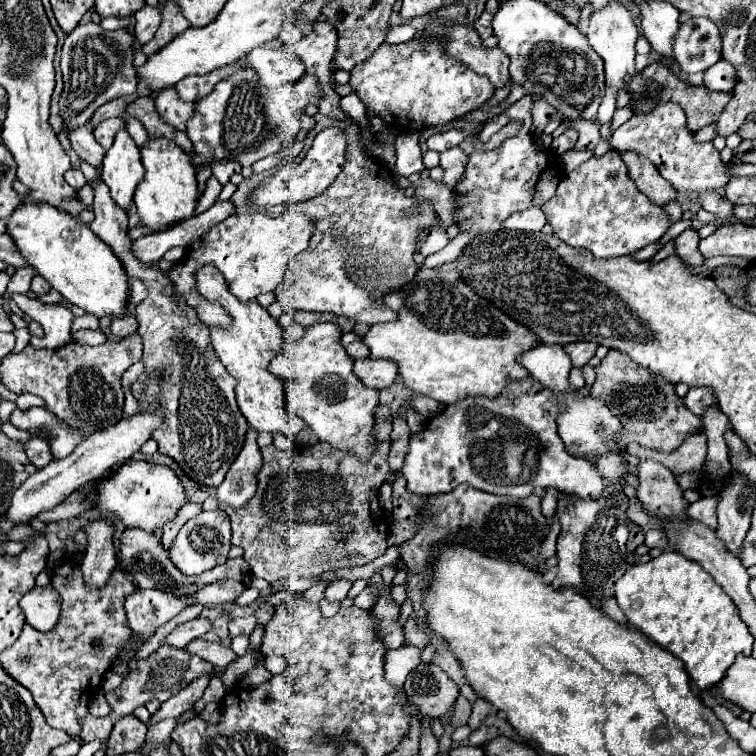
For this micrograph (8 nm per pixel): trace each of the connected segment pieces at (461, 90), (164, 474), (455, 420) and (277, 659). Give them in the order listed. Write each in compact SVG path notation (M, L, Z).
M414 38L404 44L386 44L384 42L368 60L364 60L362 64L358 64L352 70L350 86L360 96L360 100L364 104L368 104L370 112L380 116L386 122L386 126L394 126L396 134L420 132L428 126L438 126L438 124L446 124L454 118L462 118L464 114L480 108L494 94L494 86L490 84L490 80L486 76L476 74L474 70L464 66L460 60L452 60L444 52L444 46L438 44L436 40L428 42L422 38Z
M124 462L110 478L102 482L96 480L96 492L92 494L98 508L114 512L128 528L142 528L154 532L162 528L184 504L182 482L166 466L156 466L148 462Z
M526 378L522 382L512 382L498 398L472 396L456 404L446 406L446 410L434 416L424 430L412 434L410 452L406 456L402 474L406 476L406 488L418 496L452 492L458 484L470 484L476 490L526 498L534 488L556 488L568 494L578 494L580 498L598 498L604 490L600 474L584 458L574 458L566 452L564 442L556 432L556 416L560 414L560 404L556 396L546 390L538 380Z
M266 656L264 658L264 666L272 672L272 674L280 674L286 666L286 660L282 656Z

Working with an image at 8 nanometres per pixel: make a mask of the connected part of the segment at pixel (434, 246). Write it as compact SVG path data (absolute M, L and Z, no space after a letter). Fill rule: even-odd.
M438 222L438 224L432 228L432 232L430 232L430 236L426 238L426 242L420 246L420 252L422 252L424 256L430 256L430 254L438 252L440 248L444 248L446 244L448 244L448 236L444 234L444 226Z

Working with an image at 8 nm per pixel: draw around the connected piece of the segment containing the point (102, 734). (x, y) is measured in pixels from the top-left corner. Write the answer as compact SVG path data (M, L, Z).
M86 714L82 720L80 720L80 738L86 740L86 742L92 742L92 740L108 740L110 732L112 732L112 718L110 716L104 716L104 718L94 718L90 714Z

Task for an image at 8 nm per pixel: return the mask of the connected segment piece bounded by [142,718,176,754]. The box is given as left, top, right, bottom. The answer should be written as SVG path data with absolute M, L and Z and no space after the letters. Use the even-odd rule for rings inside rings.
M166 718L162 722L156 722L155 725L148 725L146 746L142 748L142 753L148 754L150 752L150 746L152 746L154 740L160 740L162 742L162 740L170 738L170 732L174 730L174 726L176 726L176 718Z

